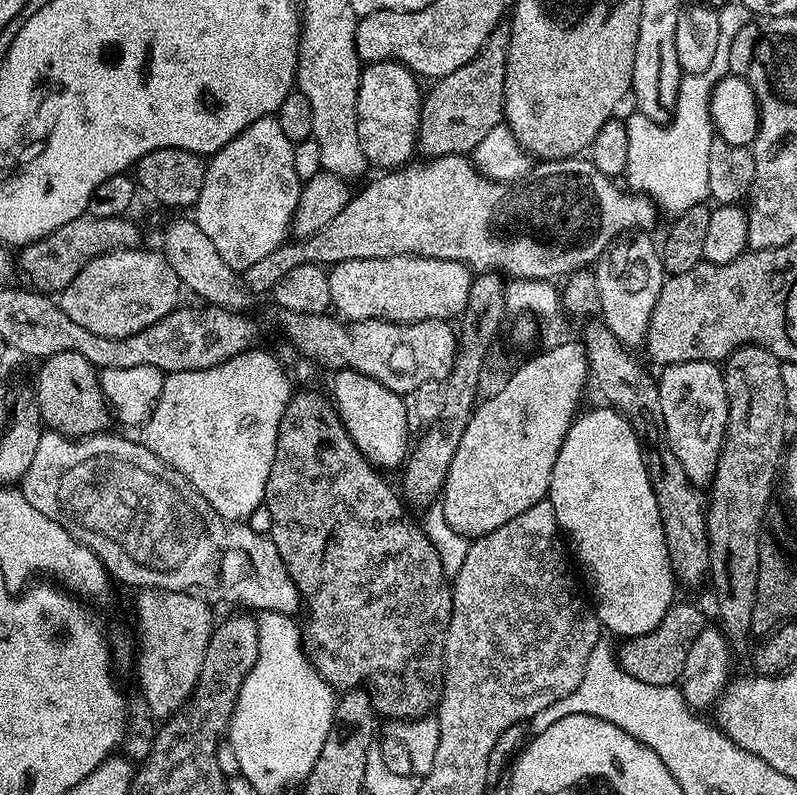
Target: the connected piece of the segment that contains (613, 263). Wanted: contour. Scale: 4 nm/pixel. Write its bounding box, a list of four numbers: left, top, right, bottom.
[594,234,666,346]

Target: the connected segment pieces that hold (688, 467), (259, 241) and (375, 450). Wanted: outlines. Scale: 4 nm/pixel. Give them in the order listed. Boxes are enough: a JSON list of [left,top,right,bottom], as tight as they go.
[[658,360,728,485],[194,115,302,270],[330,368,410,469]]

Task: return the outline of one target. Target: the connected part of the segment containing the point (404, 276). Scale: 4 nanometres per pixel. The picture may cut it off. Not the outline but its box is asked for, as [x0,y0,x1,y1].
[327,256,473,324]

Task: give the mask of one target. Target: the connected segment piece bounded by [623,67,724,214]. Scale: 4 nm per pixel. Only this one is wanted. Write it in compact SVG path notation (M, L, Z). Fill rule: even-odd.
M710 67L702 70L702 74L681 75L676 104L667 123L646 118L639 110L626 120L629 153L623 175L628 178L627 187L647 196L661 213L689 212L694 205L709 199L709 147L714 129L708 99L713 85L722 79L720 72L712 72Z

